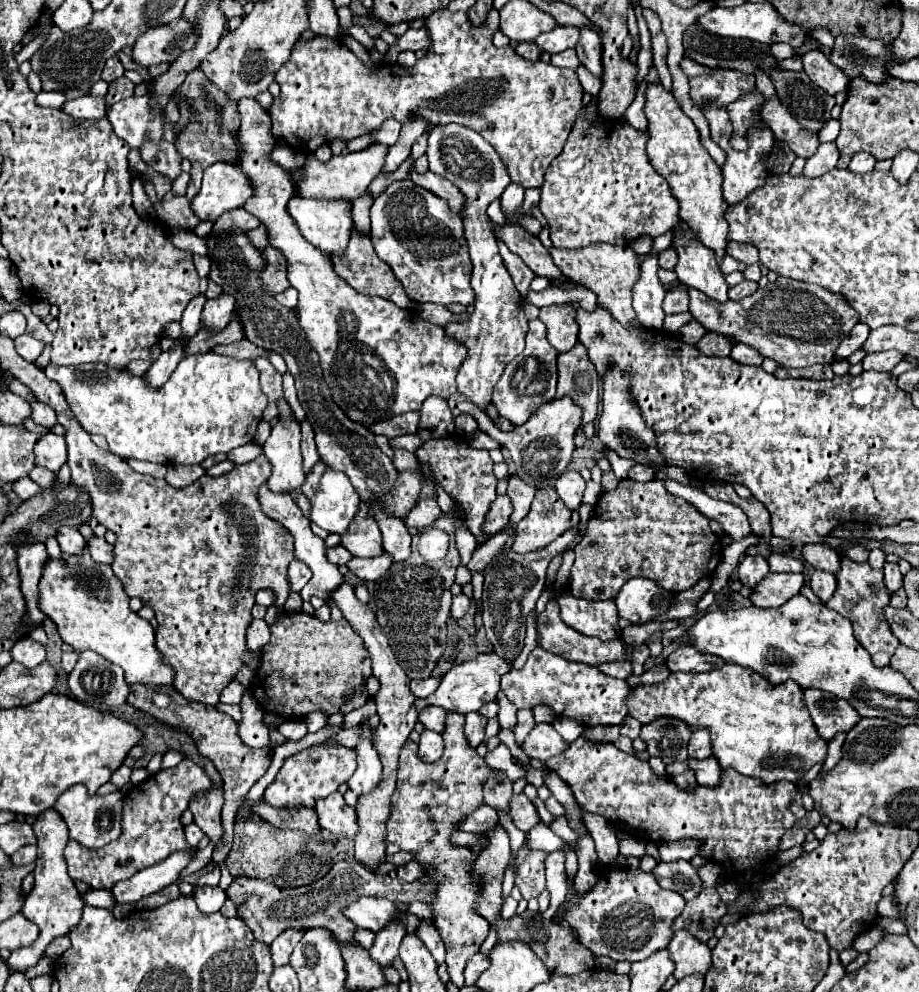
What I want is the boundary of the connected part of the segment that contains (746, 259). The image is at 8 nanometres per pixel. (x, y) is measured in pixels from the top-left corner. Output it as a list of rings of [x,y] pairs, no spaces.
[[[728,242],[726,244],[726,254],[744,262],[744,264],[754,264],[758,262],[758,250],[754,250],[754,246],[750,244],[738,244],[738,242]]]

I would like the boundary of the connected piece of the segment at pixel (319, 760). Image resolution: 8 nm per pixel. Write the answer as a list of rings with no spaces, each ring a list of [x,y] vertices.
[[[332,740],[314,744],[284,760],[274,782],[264,792],[264,802],[268,802],[274,808],[300,808],[300,806],[314,808],[314,802],[318,798],[334,794],[340,784],[348,782],[354,770],[356,770],[354,748],[346,748]]]

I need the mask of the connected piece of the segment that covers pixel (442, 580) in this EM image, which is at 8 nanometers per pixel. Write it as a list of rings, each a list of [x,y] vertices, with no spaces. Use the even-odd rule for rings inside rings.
[[[442,514],[436,522],[440,530],[450,534],[450,548],[444,560],[440,562],[392,562],[390,570],[374,582],[372,600],[376,604],[376,620],[388,636],[390,648],[398,658],[398,664],[410,678],[428,678],[444,654],[448,644],[446,638],[446,618],[450,614],[452,594],[450,586],[454,582],[456,566],[460,556],[454,546],[454,516]]]

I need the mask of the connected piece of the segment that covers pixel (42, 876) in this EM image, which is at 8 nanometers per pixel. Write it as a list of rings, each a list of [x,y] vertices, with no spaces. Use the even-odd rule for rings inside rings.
[[[50,808],[50,810],[42,812],[40,816],[36,816],[36,822],[34,822],[32,828],[34,828],[36,838],[38,838],[38,844],[36,844],[38,846],[38,860],[36,860],[36,868],[34,868],[36,882],[34,882],[34,888],[32,888],[32,892],[28,894],[28,898],[24,902],[22,914],[40,928],[40,936],[38,936],[38,942],[34,942],[32,946],[14,950],[10,954],[6,964],[8,964],[10,970],[16,970],[16,972],[22,972],[22,970],[34,966],[44,956],[44,948],[56,936],[68,934],[70,928],[80,922],[82,908],[84,908],[82,896],[76,890],[72,878],[68,876],[68,866],[66,866],[66,860],[64,860],[64,846],[70,840],[66,824],[58,818],[58,812]]]

